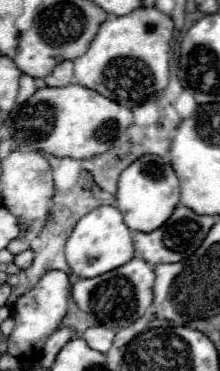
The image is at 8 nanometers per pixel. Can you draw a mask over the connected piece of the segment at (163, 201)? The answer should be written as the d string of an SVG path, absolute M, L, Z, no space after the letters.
M170 148L164 156L144 155L147 154L142 154L142 158L138 158L122 174L118 174L118 194L116 189L114 204L104 204L102 206L118 206L118 210L124 214L124 222L130 230L152 232L158 226L162 226L170 218L174 208L178 206L178 202L180 202L180 184L178 184L178 178L174 174L174 168L172 168Z

